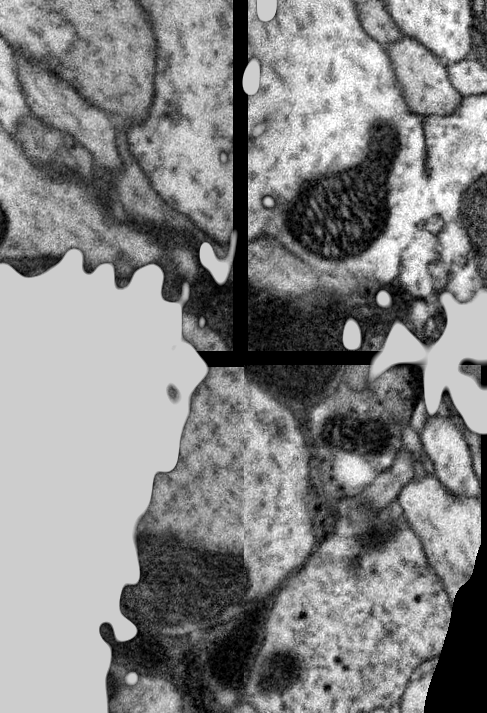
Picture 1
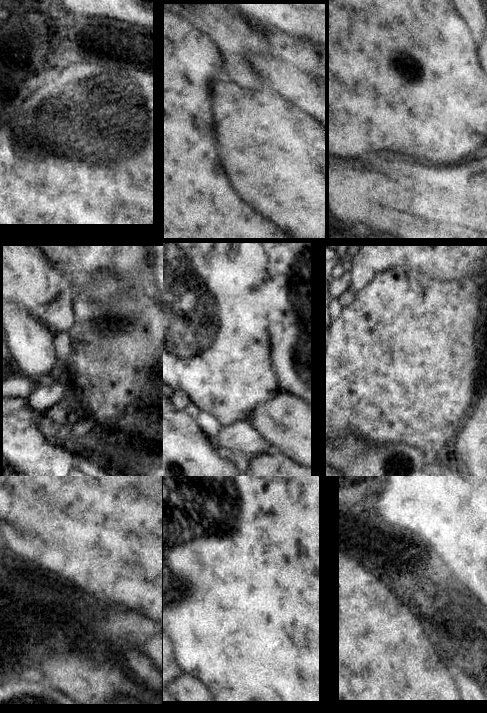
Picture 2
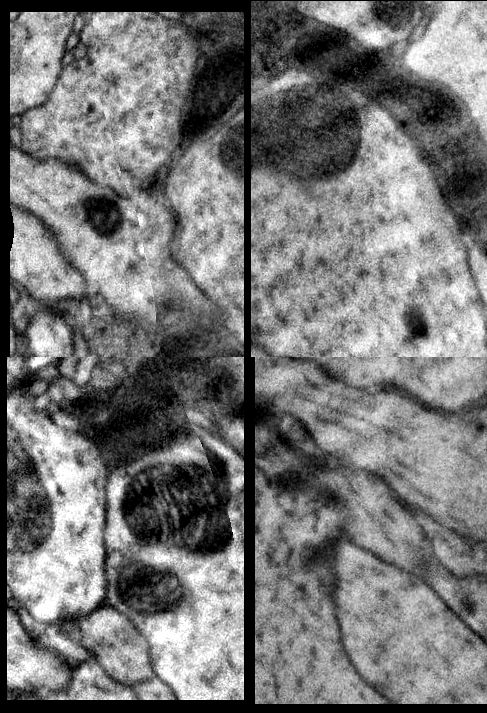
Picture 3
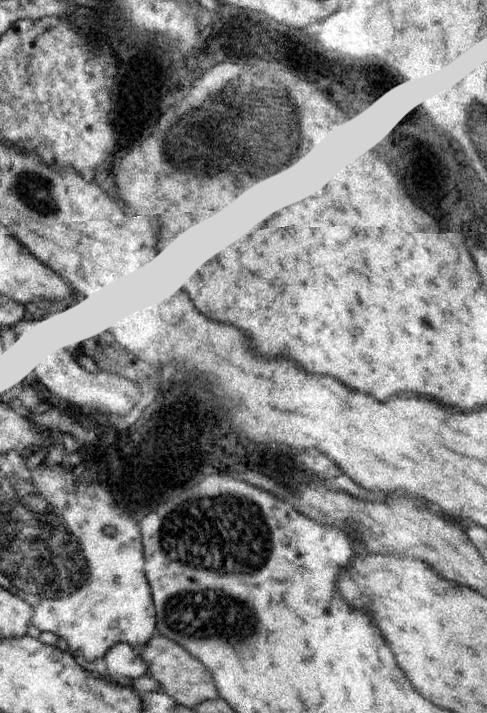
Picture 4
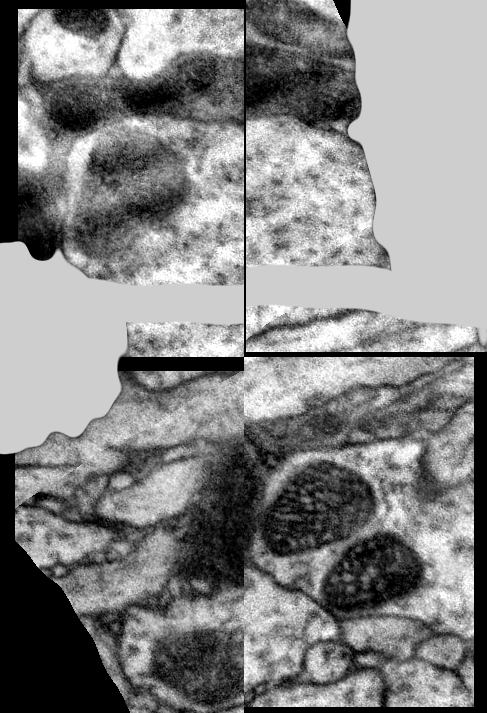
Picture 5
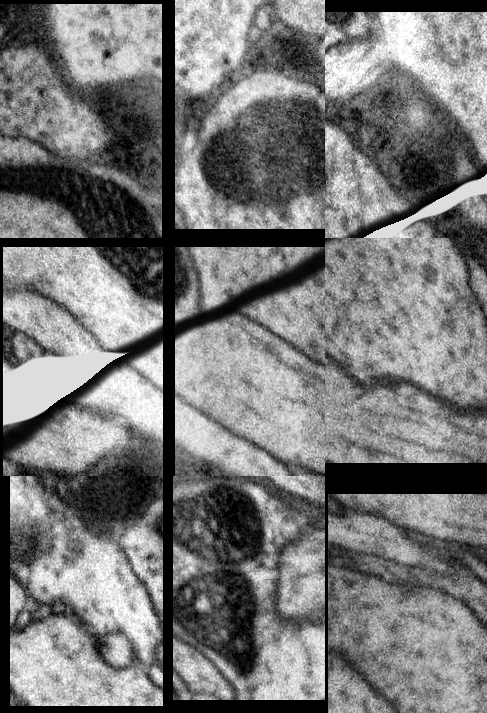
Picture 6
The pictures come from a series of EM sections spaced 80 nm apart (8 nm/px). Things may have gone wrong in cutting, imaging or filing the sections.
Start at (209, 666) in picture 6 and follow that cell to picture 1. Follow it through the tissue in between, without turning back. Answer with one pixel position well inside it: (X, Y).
(422, 77)

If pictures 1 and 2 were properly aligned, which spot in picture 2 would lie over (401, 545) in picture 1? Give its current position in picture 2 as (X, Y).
(368, 464)

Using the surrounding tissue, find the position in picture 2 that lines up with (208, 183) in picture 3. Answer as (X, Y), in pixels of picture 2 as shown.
(3, 179)

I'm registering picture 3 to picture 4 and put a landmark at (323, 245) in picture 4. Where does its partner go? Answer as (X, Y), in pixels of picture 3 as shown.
(327, 234)

